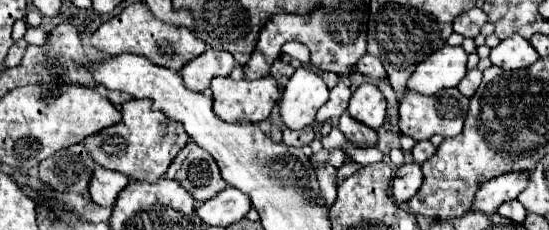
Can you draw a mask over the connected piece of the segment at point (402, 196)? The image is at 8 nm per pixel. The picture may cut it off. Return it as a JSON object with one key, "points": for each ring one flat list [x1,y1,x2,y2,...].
{"points":[[403,164,395,176,393,176,393,182,391,182,391,194,393,198,403,204,403,202,409,202,417,190,421,188,423,184,423,174,421,174,421,166,419,164]]}

